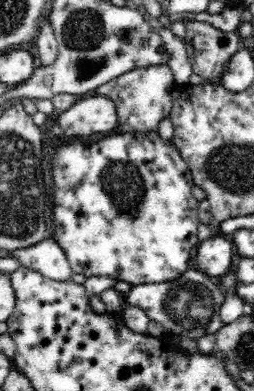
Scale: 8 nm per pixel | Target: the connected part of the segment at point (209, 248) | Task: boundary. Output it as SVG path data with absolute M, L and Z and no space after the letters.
M215 233L197 246L199 271L214 279L226 275L233 270L235 253L231 238Z

